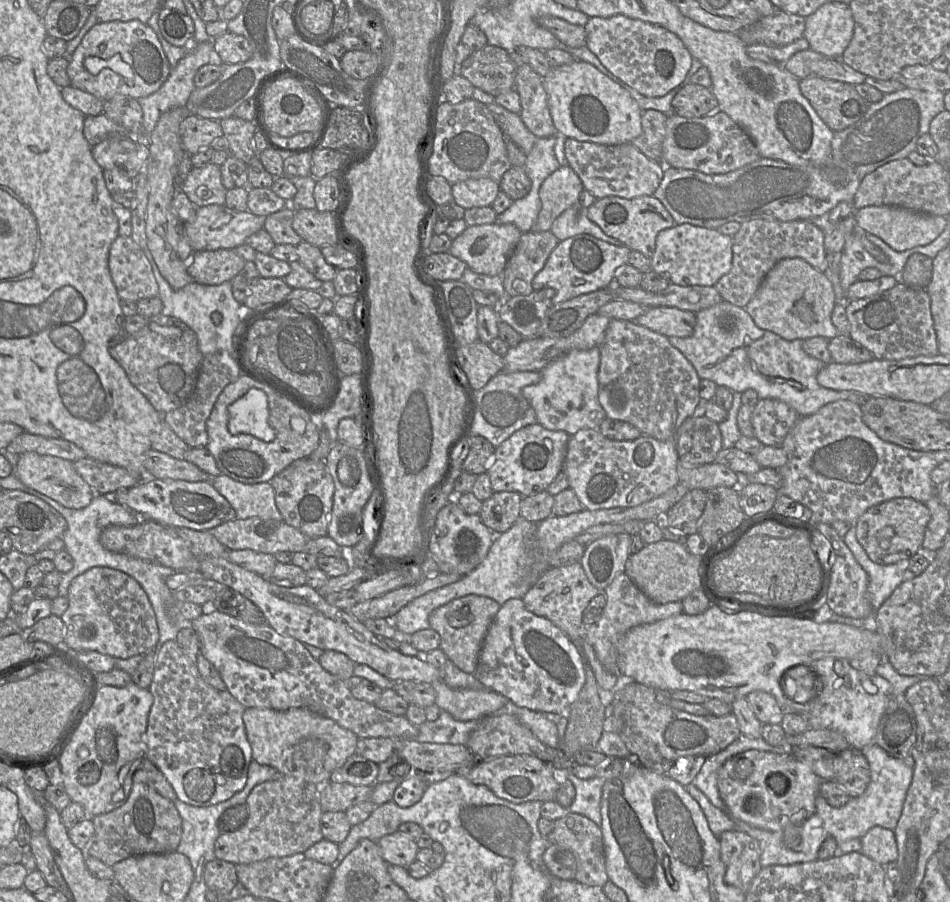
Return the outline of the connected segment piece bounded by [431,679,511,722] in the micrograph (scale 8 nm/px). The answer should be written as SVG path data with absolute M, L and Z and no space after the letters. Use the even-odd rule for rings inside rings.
M442 679L431 683L435 690L435 703L455 720L467 722L481 720L494 714L506 703L511 702L491 689L457 689L448 686Z

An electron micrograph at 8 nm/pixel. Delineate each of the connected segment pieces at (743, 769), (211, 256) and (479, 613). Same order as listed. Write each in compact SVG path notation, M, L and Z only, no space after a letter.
M748 750L725 761L717 775L719 795L730 814L766 831L802 826L816 812L815 800L822 780L792 753Z
M233 249L195 251L187 272L197 283L219 285L240 274L245 262Z
M476 594L454 599L434 609L428 621L430 627L440 636L440 648L460 670L474 674L487 631L500 606L495 600Z

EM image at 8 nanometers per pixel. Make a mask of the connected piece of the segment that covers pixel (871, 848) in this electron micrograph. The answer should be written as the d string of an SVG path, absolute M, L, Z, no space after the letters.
M874 826L861 837L861 852L880 865L895 863L898 848L892 830Z

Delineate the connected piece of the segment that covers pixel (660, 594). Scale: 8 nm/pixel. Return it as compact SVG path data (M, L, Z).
M662 539L646 544L639 552L629 555L625 573L631 581L652 601L670 603L681 601L691 592L702 587L704 558L690 553L687 548L674 541Z

